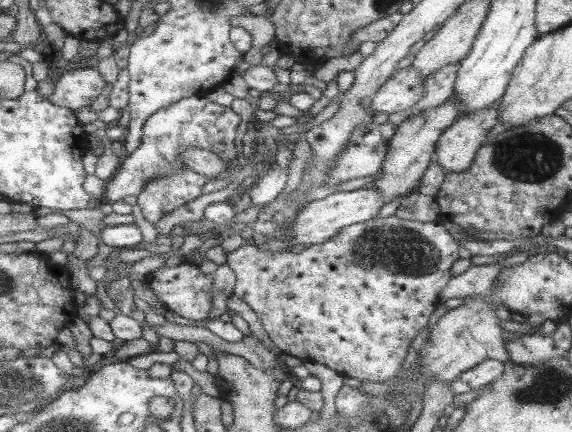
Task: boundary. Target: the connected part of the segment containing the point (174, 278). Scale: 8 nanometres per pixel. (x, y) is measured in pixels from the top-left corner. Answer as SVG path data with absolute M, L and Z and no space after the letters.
M181 262L173 267L159 267L149 277L146 277L143 282L145 287L149 286L151 288L164 306L176 312L178 316L191 321L202 321L213 310L213 300L211 300L213 292L221 290L229 296L233 293L236 276L227 262L220 264L217 272L211 278L205 277L196 265L190 262Z

